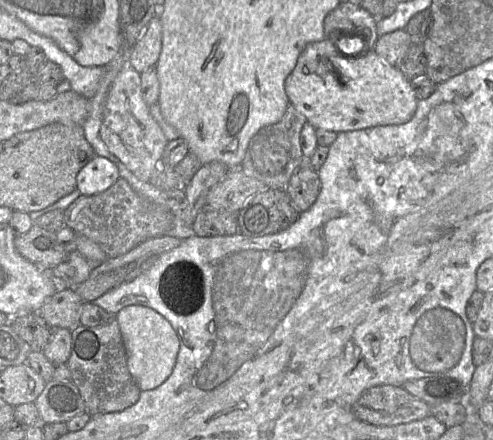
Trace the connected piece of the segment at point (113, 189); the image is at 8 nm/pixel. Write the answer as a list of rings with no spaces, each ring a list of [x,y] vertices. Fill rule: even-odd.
[[[123,178],[99,194],[80,195],[64,214],[65,225],[95,242],[108,258],[124,255],[149,239],[166,236],[174,221],[173,214],[164,205],[140,196]]]

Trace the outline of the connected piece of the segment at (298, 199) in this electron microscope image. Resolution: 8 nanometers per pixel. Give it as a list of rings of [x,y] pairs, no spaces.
[[[297,168],[291,175],[284,190],[288,193],[293,207],[299,213],[309,209],[320,192],[318,170]]]

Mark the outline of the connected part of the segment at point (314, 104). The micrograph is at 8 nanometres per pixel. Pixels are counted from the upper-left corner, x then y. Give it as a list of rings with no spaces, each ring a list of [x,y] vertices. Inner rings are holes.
[[[327,38],[306,45],[295,68],[285,79],[284,87],[289,104],[306,118],[307,123],[337,134],[406,123],[414,116],[418,103],[411,81],[397,66],[388,63],[373,49],[361,52],[356,47],[344,47],[339,42],[337,47],[334,40]]]

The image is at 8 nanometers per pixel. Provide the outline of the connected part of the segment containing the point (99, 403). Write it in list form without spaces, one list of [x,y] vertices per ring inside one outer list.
[[[115,316],[105,325],[77,325],[72,329],[66,365],[83,399],[85,413],[90,416],[122,411],[139,399],[141,390],[128,370],[126,350]]]

